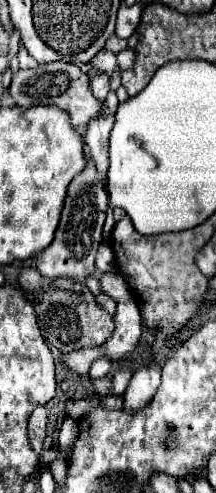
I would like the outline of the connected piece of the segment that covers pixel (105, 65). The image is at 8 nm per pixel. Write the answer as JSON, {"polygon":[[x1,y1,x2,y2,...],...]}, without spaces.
{"polygon":[[101,52,101,56,97,56,97,60,91,62,93,68,89,70,89,78,93,78,97,72,105,72,105,74,113,74,117,72,117,54,115,52]]}

